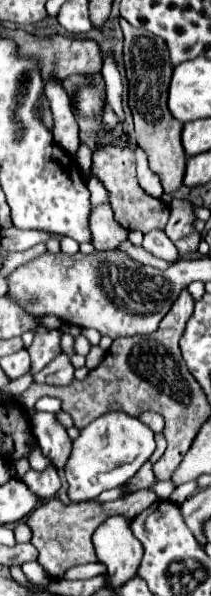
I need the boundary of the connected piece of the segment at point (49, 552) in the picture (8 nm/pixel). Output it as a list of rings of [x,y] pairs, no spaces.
[[[140,490],[132,495],[126,495],[116,501],[108,503],[94,503],[94,501],[82,501],[82,503],[70,503],[64,505],[60,499],[52,499],[44,505],[38,505],[30,517],[28,527],[32,529],[30,543],[38,549],[38,563],[44,567],[44,571],[50,575],[50,579],[62,579],[64,573],[80,563],[94,563],[94,545],[92,545],[92,533],[102,523],[102,519],[108,519],[110,515],[124,515],[126,519],[134,519],[140,515],[146,507],[150,507],[158,497],[153,491]]]

